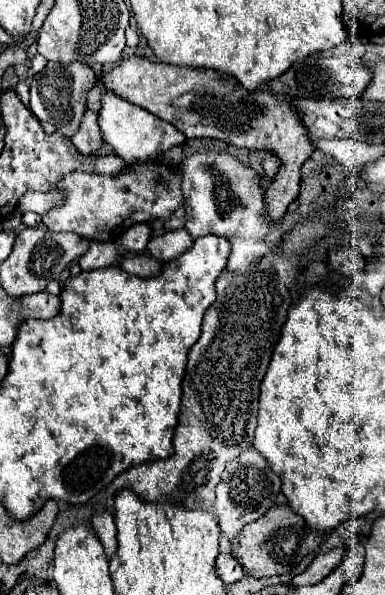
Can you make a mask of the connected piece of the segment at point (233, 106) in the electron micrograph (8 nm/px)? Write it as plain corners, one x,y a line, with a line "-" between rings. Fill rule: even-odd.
147,58
123,60
117,68
103,76
103,84
121,98
153,112
165,122
171,122
187,138
217,138
237,148
273,152
281,160
281,168
271,186
265,190
265,208
275,224
281,222
289,204
299,194
301,164
315,150
309,132
291,102
261,88
249,92
241,88
233,76
213,70
149,62

